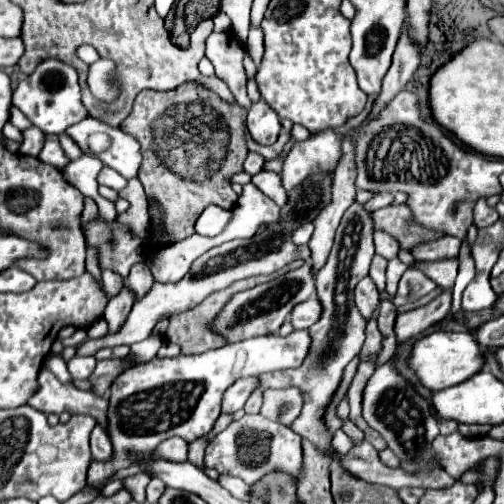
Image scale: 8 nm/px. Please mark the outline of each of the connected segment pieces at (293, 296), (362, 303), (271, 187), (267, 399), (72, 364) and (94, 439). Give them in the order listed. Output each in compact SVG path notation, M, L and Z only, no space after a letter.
M304 262L300 268L290 270L276 280L270 280L256 288L234 294L230 298L230 302L224 306L224 310L218 314L218 318L214 320L214 332L222 334L228 342L240 342L240 340L254 338L254 336L274 334L280 330L280 326L284 324L284 320L288 318L292 308L296 304L300 304L302 300L310 298L312 292L316 292L312 264Z
M366 276L358 282L356 290L354 290L354 296L356 296L356 306L360 310L360 314L368 320L370 314L374 312L374 308L378 306L380 298L378 298L378 290L376 290L376 284Z
M262 170L262 172L258 172L258 174L254 174L252 176L252 184L260 190L260 192L264 192L270 200L274 200L280 208L282 206L286 206L286 192L282 190L282 184L280 184L280 176L276 174L276 172L272 172L272 170Z
M298 388L266 390L260 414L272 418L274 422L290 426L290 422L294 422L294 418L300 414L300 408L302 408L302 392Z
M74 356L68 362L68 370L70 370L74 380L86 380L94 372L94 366L96 366L96 358L94 356L86 356L86 358Z
M96 426L92 430L90 448L92 448L92 458L98 460L98 462L108 462L114 456L114 448L112 448L110 436L100 426Z

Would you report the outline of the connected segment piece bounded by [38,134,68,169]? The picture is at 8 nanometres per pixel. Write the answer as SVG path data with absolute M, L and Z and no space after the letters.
M46 134L46 144L44 144L42 152L38 154L38 158L42 162L46 162L46 164L53 165L59 169L62 169L61 167L68 164L68 158L64 156L64 151L60 146L58 136L50 136L50 134Z

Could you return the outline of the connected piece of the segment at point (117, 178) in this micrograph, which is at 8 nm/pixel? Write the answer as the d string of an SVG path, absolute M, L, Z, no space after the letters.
M102 166L100 174L98 174L98 184L110 186L110 188L114 188L114 190L122 190L122 188L126 186L126 180L124 180L118 172L110 170L108 166Z

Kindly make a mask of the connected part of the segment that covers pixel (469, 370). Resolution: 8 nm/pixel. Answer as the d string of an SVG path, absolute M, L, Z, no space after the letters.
M436 330L416 340L406 362L408 368L418 376L422 386L432 392L464 382L484 366L484 360L480 358L480 346L472 340L470 332L444 332L444 330Z

